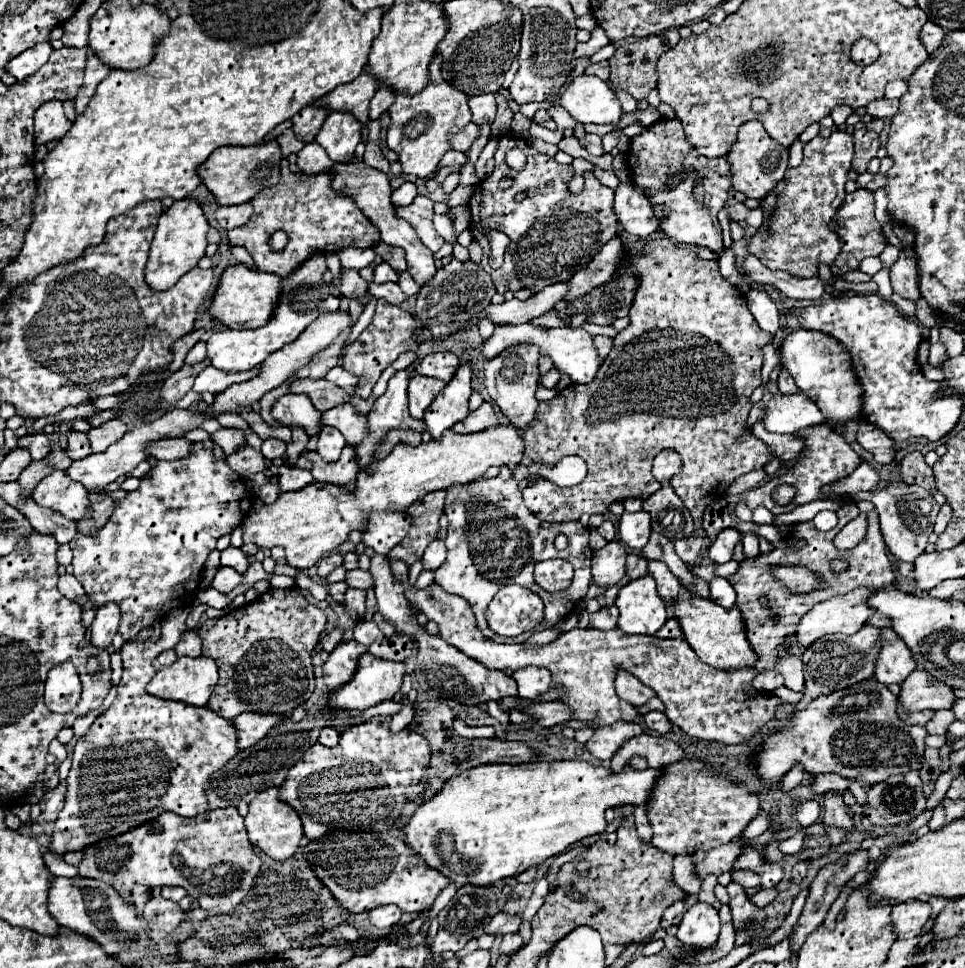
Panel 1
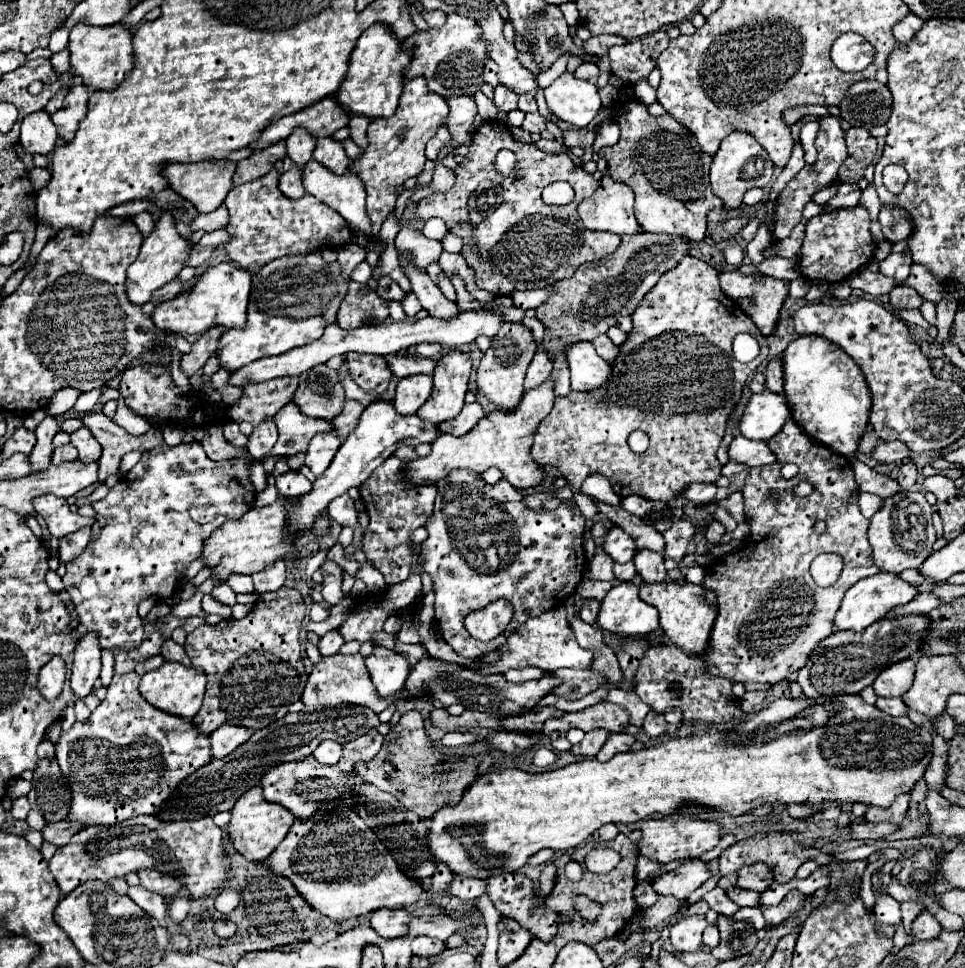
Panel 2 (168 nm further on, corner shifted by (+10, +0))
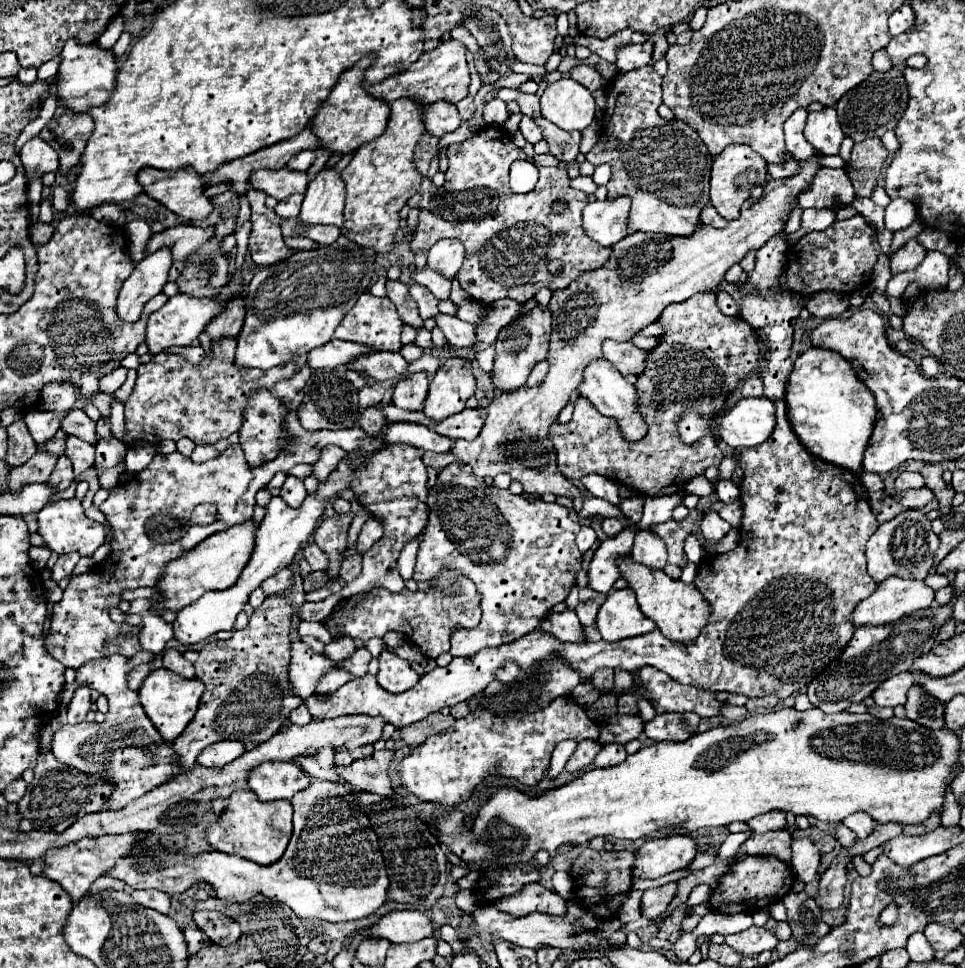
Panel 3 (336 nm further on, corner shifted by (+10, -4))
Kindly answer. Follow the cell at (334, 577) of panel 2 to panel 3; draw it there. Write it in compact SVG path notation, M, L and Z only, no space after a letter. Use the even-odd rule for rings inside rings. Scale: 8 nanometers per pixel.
M306 544L302 554L308 560L308 564L312 566L312 570L326 570L328 568L328 558L316 544Z

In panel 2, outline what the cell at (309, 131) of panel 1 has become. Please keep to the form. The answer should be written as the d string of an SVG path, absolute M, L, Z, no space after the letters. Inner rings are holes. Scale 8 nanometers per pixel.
M296 128L288 138L286 138L286 146L288 146L288 156L298 162L298 164L306 164L312 160L312 150L316 146L316 140L312 138L312 134L308 134L308 130L304 128Z

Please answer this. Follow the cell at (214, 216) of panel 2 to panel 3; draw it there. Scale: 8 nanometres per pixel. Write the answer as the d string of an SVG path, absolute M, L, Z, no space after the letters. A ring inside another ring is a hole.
M196 226L166 228L160 234L152 234L152 238L146 244L146 254L152 254L166 246L172 250L172 260L186 260L188 254L192 254L212 238L212 232L214 232L212 228L196 228Z

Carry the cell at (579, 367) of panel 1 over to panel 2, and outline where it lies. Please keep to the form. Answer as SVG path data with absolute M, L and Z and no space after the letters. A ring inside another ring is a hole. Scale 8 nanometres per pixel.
M576 342L566 348L572 372L572 390L594 390L610 376L610 364L602 360L590 342Z

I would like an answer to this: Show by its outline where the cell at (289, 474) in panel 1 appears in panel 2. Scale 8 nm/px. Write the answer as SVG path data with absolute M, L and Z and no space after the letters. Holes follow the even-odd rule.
M288 470L286 474L280 474L276 478L276 488L278 488L280 496L296 498L296 496L308 494L308 490L312 490L312 482L306 476L302 476L300 472Z

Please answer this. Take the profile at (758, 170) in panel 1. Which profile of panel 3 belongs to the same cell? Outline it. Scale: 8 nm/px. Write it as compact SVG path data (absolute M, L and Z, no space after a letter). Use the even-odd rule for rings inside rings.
M744 144L726 146L722 154L716 156L710 174L710 202L718 210L718 214L726 220L736 220L740 216L742 204L750 198L754 186L762 186L766 182L766 162Z

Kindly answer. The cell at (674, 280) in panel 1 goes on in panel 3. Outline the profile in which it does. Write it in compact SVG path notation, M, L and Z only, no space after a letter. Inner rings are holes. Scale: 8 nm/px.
M714 292L694 294L694 298L688 298L686 302L666 306L658 324L666 328L666 334L662 336L662 344L648 354L646 370L636 382L638 408L642 408L642 416L648 424L648 436L644 442L626 442L618 432L616 420L602 416L580 396L574 404L570 424L554 424L550 428L558 468L566 478L576 480L594 472L616 484L630 486L646 498L676 494L690 478L704 474L708 466L720 466L724 456L714 438L706 436L692 446L678 440L678 416L684 412L712 416L722 412L728 394L756 368L756 334L740 316L722 314L716 306Z

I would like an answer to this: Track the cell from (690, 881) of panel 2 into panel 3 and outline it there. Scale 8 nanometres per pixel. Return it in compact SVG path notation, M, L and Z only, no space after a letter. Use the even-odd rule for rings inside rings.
M676 882L664 884L664 886L654 888L654 890L646 890L642 896L642 902L640 902L642 916L648 920L656 920L662 912L666 912L674 894L676 894Z

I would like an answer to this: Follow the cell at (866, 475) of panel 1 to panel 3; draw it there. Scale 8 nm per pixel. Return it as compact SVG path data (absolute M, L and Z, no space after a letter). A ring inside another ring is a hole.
M922 486L918 490L906 490L904 494L894 494L898 502L902 502L906 508L924 508L934 500L934 492L928 486Z

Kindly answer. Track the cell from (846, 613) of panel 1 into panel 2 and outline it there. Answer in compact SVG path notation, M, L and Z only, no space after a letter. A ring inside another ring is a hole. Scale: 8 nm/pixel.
M880 572L876 576L868 576L860 582L856 582L854 586L848 588L848 592L844 594L844 600L834 616L834 626L836 630L854 630L854 632L862 632L866 626L870 626L872 622L884 618L884 614L898 606L898 604L906 604L916 596L916 588L910 586L908 582L904 582L898 574L892 572Z

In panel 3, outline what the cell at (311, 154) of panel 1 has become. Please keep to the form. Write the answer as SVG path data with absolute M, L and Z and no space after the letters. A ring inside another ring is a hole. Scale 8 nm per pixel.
M292 194L286 200L282 200L274 210L280 218L296 218L300 214L300 204L302 204L304 194Z

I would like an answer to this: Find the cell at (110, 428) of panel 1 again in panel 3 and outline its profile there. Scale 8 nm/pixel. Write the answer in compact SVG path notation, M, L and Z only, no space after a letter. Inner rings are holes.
M68 436L66 438L66 452L64 452L74 466L74 474L86 472L90 466L94 466L94 444L88 444L80 438Z

